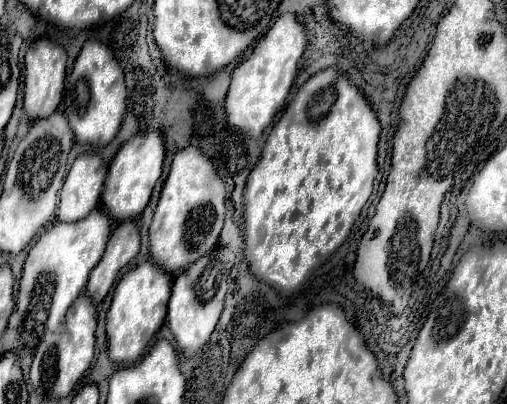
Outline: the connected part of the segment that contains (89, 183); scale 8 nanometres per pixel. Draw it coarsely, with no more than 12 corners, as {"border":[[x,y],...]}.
{"border":[[75,158],[59,194],[57,220],[83,220],[97,204],[107,164]]}

